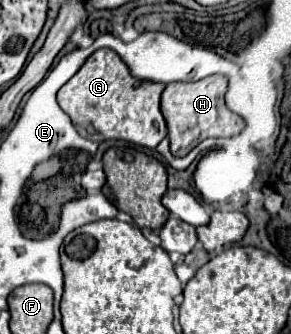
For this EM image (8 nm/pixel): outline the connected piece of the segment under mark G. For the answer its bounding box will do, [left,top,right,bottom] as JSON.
[57,49,167,149]

